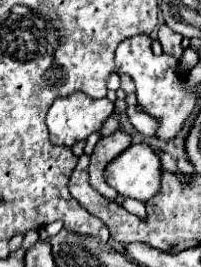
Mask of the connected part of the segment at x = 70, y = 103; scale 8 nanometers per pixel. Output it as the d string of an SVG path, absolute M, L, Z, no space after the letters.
M74 92L58 98L46 116L50 140L58 146L74 146L90 134L100 132L108 116L114 112L114 102L108 98L90 98L84 92Z

